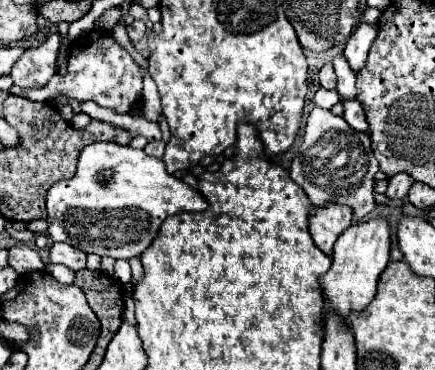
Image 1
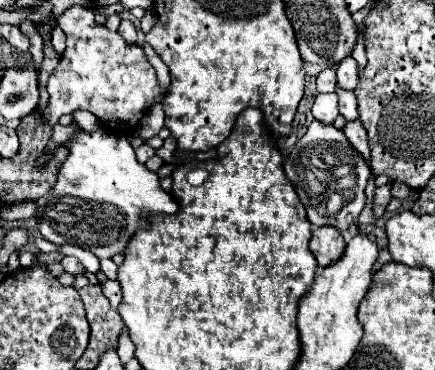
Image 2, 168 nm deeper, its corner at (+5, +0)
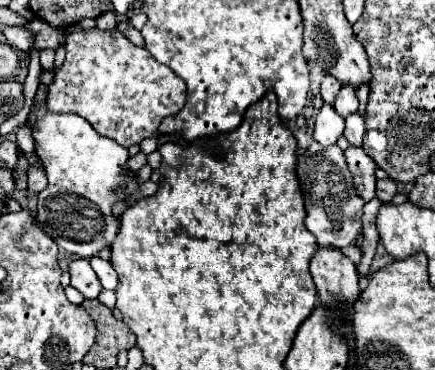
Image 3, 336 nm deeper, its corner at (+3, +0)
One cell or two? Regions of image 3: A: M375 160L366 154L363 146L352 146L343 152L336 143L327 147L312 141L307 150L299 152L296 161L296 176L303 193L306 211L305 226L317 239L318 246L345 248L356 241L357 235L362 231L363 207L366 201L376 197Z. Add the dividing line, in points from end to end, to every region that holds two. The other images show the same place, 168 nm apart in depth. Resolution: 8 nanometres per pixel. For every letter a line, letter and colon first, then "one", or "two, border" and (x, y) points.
A: two, border (344, 151), (346, 163), (353, 176), (354, 188), (365, 201)

